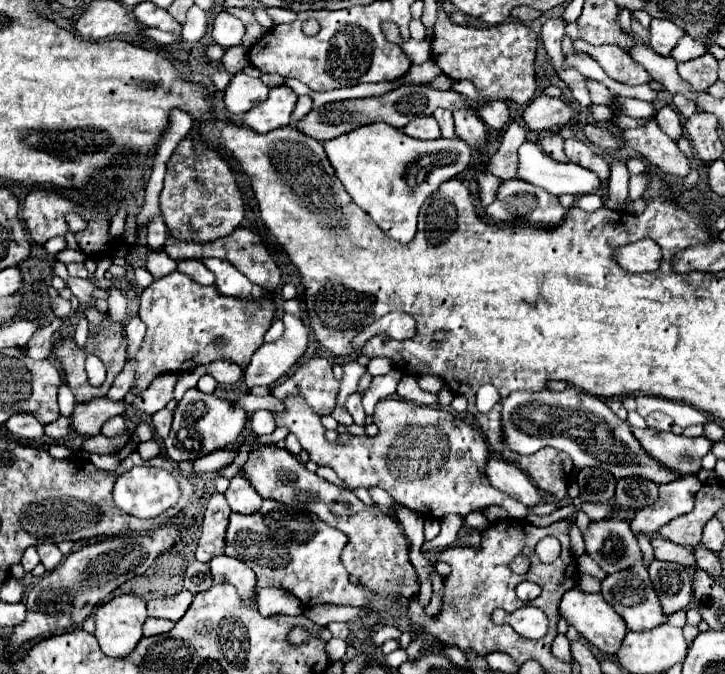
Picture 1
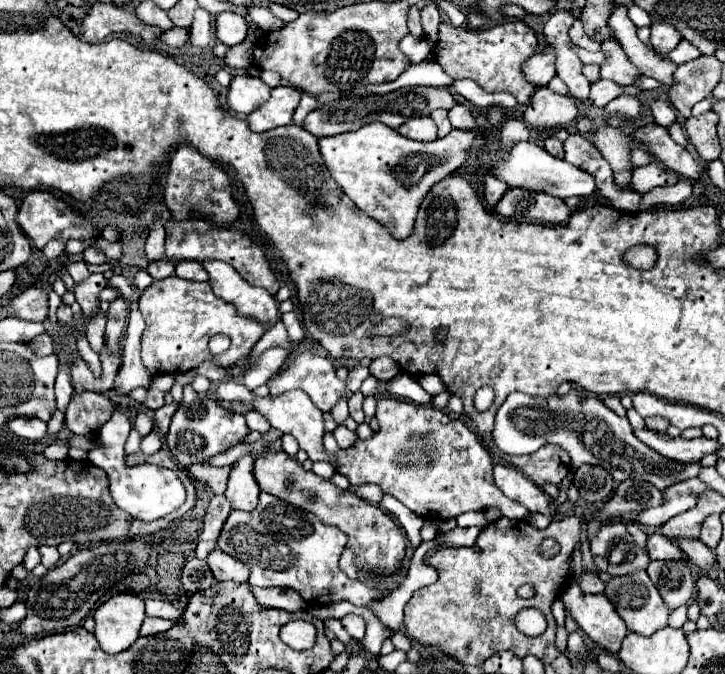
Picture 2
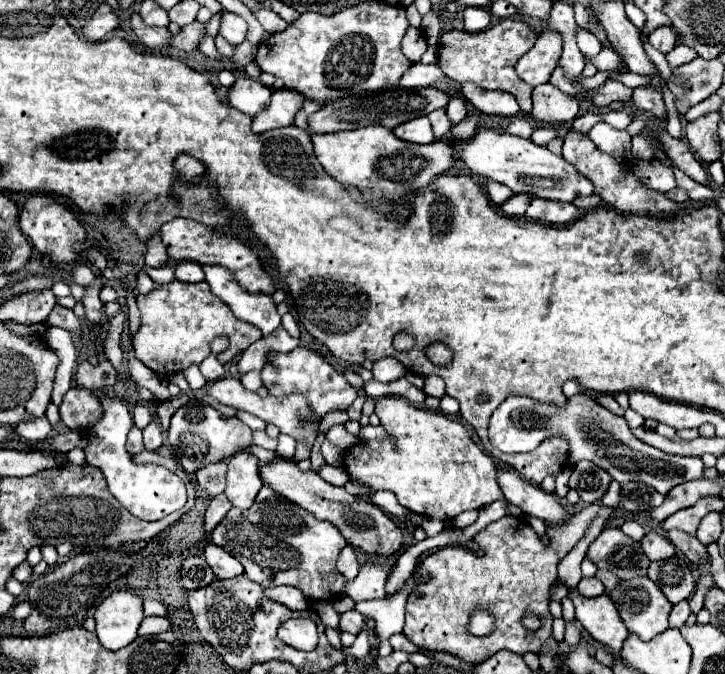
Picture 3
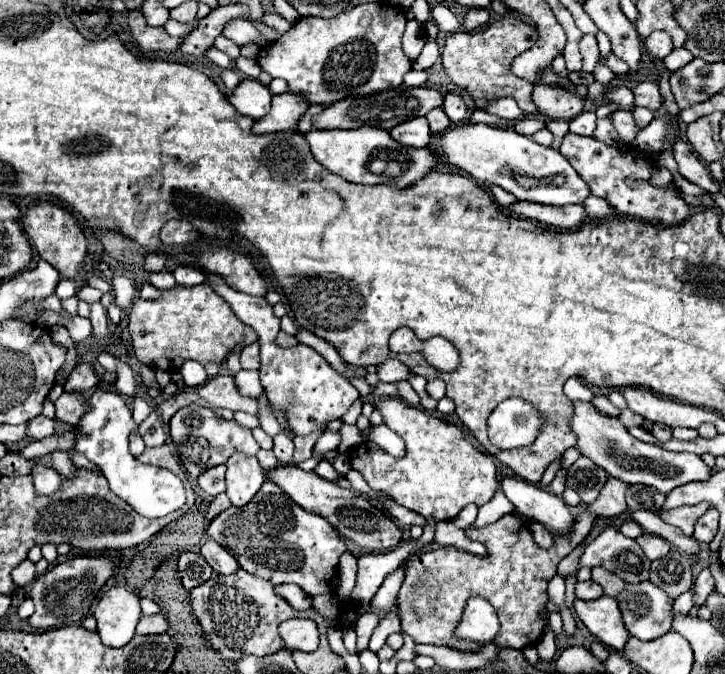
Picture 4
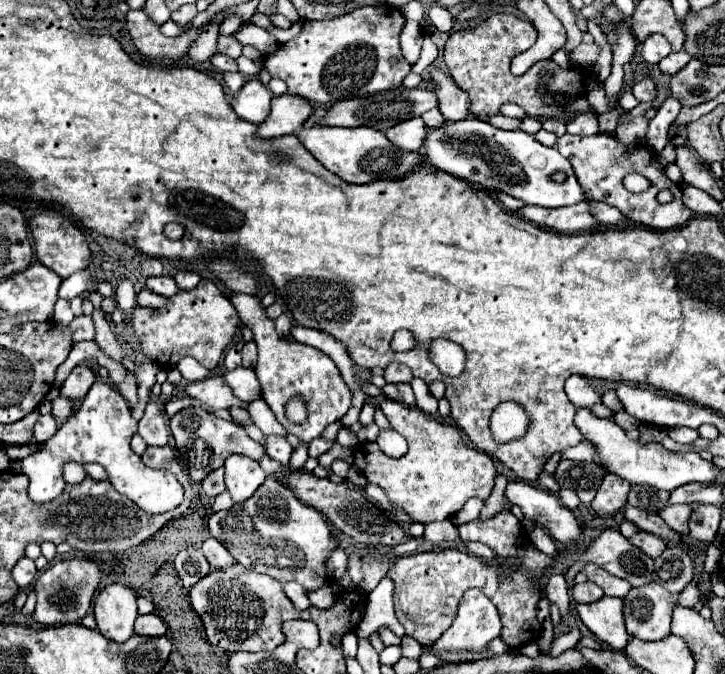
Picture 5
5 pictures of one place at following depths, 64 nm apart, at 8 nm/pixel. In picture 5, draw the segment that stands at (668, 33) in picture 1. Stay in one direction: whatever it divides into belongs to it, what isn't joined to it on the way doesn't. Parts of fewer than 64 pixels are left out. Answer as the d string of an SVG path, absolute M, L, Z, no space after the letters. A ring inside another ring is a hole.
M652 34L646 38L646 42L642 44L642 58L648 64L658 64L662 58L666 58L670 54L670 44L662 34Z

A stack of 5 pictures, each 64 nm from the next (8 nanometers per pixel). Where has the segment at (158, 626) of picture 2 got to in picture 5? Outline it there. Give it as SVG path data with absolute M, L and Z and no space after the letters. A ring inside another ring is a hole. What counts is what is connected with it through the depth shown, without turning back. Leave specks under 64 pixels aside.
M146 614L136 618L134 632L140 636L164 636L166 634L166 624L160 616L156 614Z

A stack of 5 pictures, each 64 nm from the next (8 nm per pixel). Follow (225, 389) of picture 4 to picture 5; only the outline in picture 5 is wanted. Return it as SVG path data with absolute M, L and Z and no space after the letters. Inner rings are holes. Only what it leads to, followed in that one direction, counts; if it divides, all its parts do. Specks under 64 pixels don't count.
M220 376L204 378L200 382L190 382L184 386L184 392L192 398L198 398L208 408L230 408L230 406L246 408L244 402L232 396L232 390L220 380Z

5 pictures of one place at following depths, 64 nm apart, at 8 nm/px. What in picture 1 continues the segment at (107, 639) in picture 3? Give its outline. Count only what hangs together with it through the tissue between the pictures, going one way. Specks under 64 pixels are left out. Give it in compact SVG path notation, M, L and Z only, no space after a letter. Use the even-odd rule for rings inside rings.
M116 596L102 604L96 614L96 632L102 652L110 658L128 656L142 638L142 624L146 620L146 602L138 596Z

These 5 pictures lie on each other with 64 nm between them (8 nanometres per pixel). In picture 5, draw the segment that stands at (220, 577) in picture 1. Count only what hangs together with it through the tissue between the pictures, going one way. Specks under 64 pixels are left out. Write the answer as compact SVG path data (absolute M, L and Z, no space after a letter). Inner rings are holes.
M208 538L202 544L202 554L206 556L206 560L210 562L212 570L216 568L226 568L230 566L234 560L230 556L230 552L224 548L224 544L220 544L216 538Z

